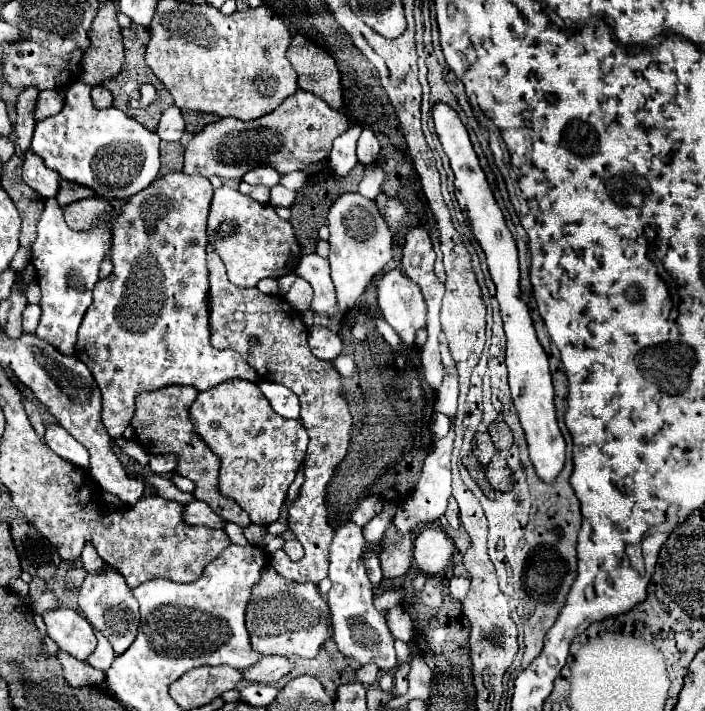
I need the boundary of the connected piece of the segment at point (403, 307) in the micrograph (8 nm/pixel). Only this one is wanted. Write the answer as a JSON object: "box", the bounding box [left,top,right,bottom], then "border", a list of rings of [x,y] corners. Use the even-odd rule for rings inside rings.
{"box":[378,268,426,346],"border":[[[394,268],[380,278],[378,306],[384,320],[400,336],[402,346],[414,344],[418,328],[426,326],[426,306],[418,284]]]}

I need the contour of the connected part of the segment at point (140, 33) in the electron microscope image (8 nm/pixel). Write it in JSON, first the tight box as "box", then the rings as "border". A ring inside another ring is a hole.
{"box":[102,24,174,132],"border":[[[132,24],[132,26],[128,26],[128,28],[122,28],[122,38],[124,38],[124,62],[122,62],[122,70],[120,70],[114,78],[104,80],[102,86],[112,92],[112,96],[114,96],[112,106],[114,106],[114,108],[118,108],[118,110],[122,110],[126,116],[138,120],[138,122],[140,122],[144,128],[148,128],[150,132],[156,132],[162,112],[164,112],[166,108],[170,108],[174,102],[172,102],[172,98],[170,98],[170,92],[162,86],[162,82],[158,82],[158,78],[154,78],[152,70],[150,70],[150,68],[146,66],[146,62],[144,62],[144,50],[146,50],[146,46],[148,46],[150,34],[148,34],[148,30],[146,30],[144,26]],[[142,84],[152,84],[152,86],[156,88],[156,98],[154,98],[154,102],[150,102],[148,106],[142,104],[142,96],[140,96],[140,86],[142,86]]]}

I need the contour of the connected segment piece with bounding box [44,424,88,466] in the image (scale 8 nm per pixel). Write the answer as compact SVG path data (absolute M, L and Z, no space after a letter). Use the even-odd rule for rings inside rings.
M48 424L44 432L44 440L58 456L64 460L76 464L76 466L88 466L88 450L66 430L62 430L60 424Z

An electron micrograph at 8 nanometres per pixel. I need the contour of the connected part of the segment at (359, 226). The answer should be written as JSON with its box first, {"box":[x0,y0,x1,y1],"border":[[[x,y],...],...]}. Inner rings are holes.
{"box":[328,194,392,314],"border":[[[342,194],[328,212],[330,228],[330,270],[336,288],[336,304],[342,314],[352,310],[358,296],[366,290],[368,282],[382,272],[382,268],[392,260],[392,234],[388,224],[380,216],[376,202],[362,198],[360,194]]]}

